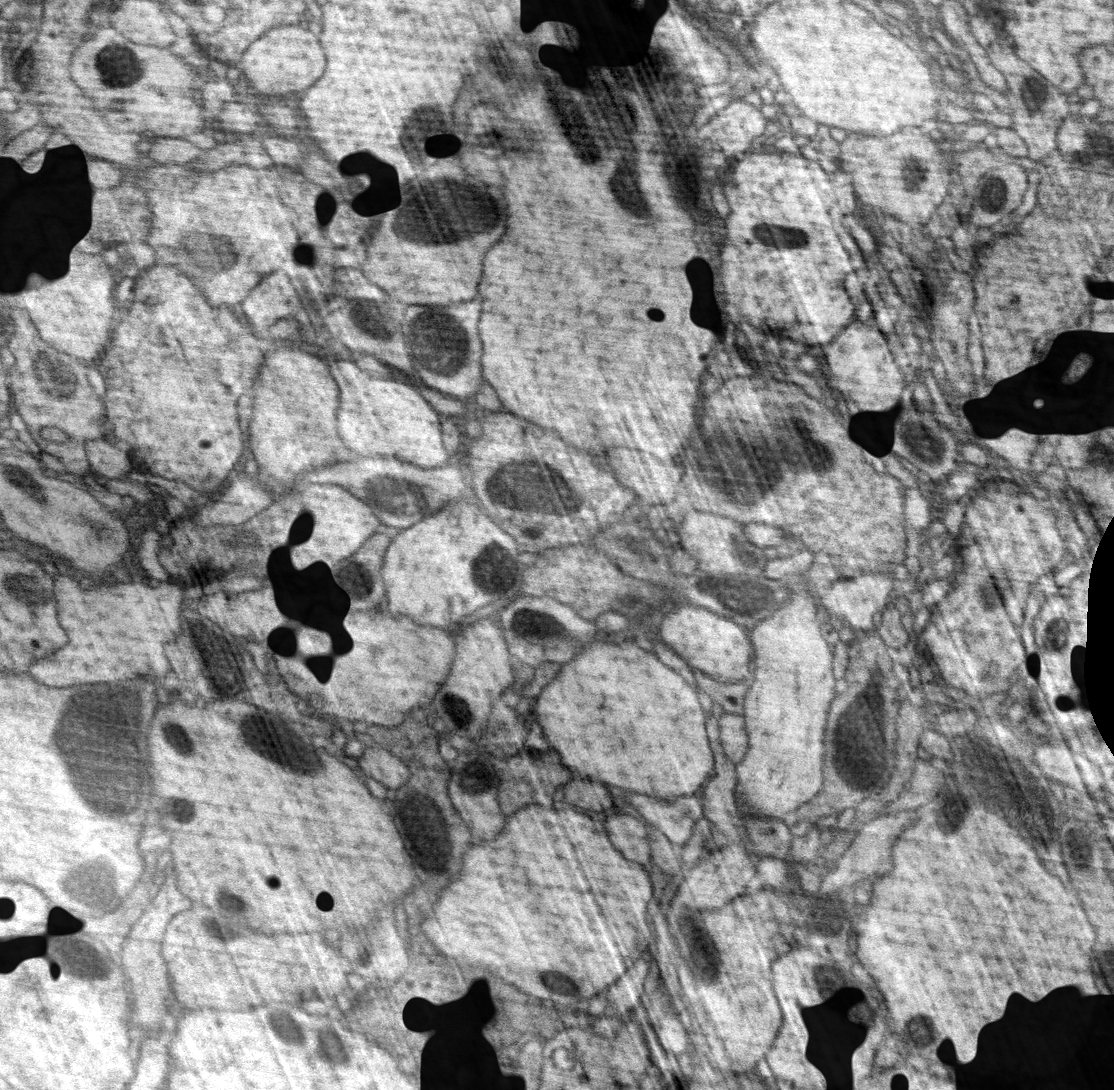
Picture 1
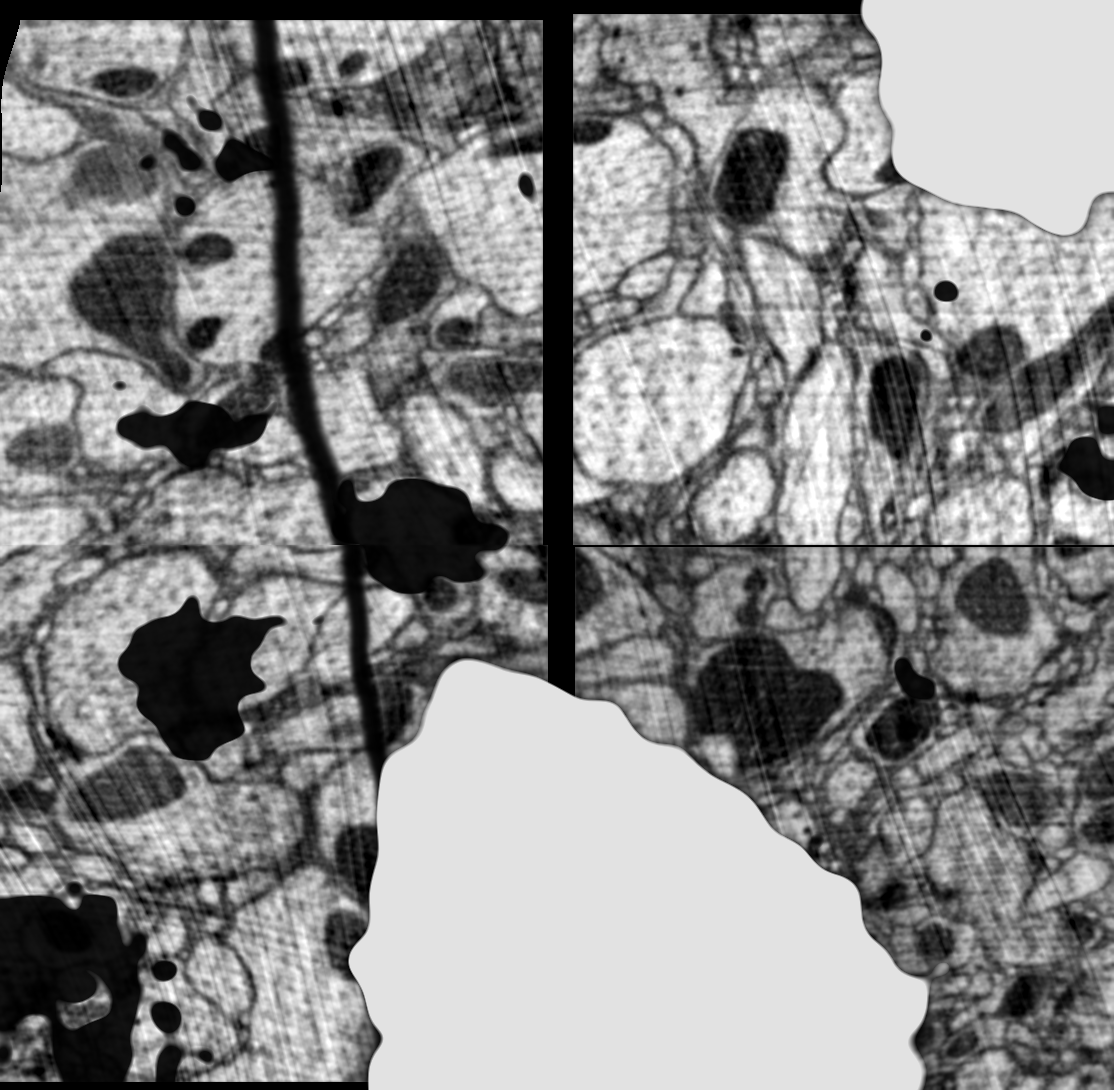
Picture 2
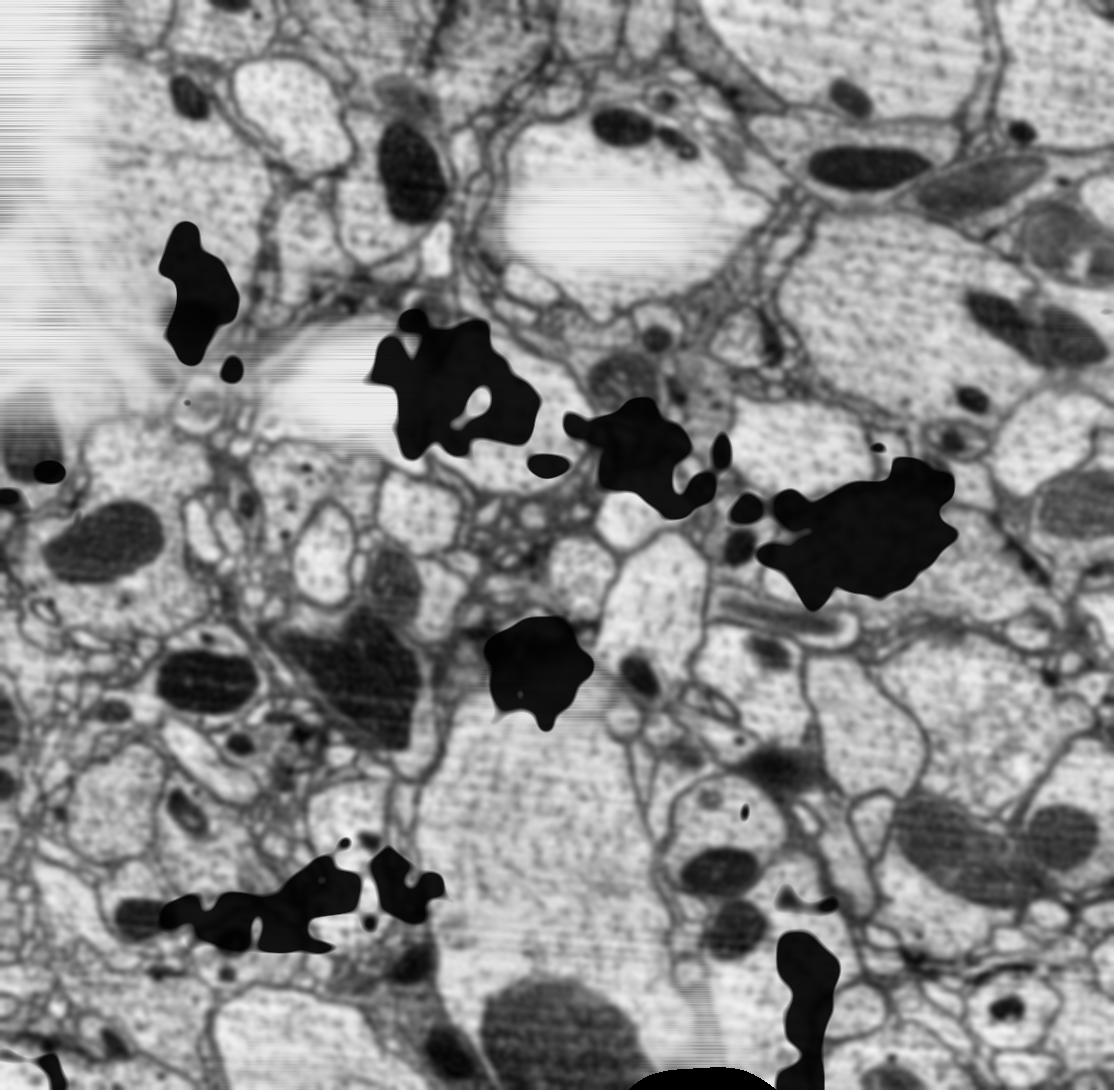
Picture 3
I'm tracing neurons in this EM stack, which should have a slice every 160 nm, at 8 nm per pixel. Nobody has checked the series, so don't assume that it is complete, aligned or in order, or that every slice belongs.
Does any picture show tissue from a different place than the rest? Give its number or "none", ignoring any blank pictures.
none

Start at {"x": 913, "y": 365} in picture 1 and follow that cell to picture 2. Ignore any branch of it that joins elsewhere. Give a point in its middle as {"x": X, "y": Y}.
{"x": 845, "y": 786}

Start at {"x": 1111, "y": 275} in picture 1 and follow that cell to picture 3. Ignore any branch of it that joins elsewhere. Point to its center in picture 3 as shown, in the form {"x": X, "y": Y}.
{"x": 77, "y": 903}

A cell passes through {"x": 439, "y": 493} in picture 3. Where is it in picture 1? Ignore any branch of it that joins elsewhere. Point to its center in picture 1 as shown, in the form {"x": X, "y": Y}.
{"x": 718, "y": 648}

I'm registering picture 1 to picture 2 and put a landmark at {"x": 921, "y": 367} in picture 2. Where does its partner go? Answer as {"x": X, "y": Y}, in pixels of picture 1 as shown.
{"x": 876, "y": 778}

